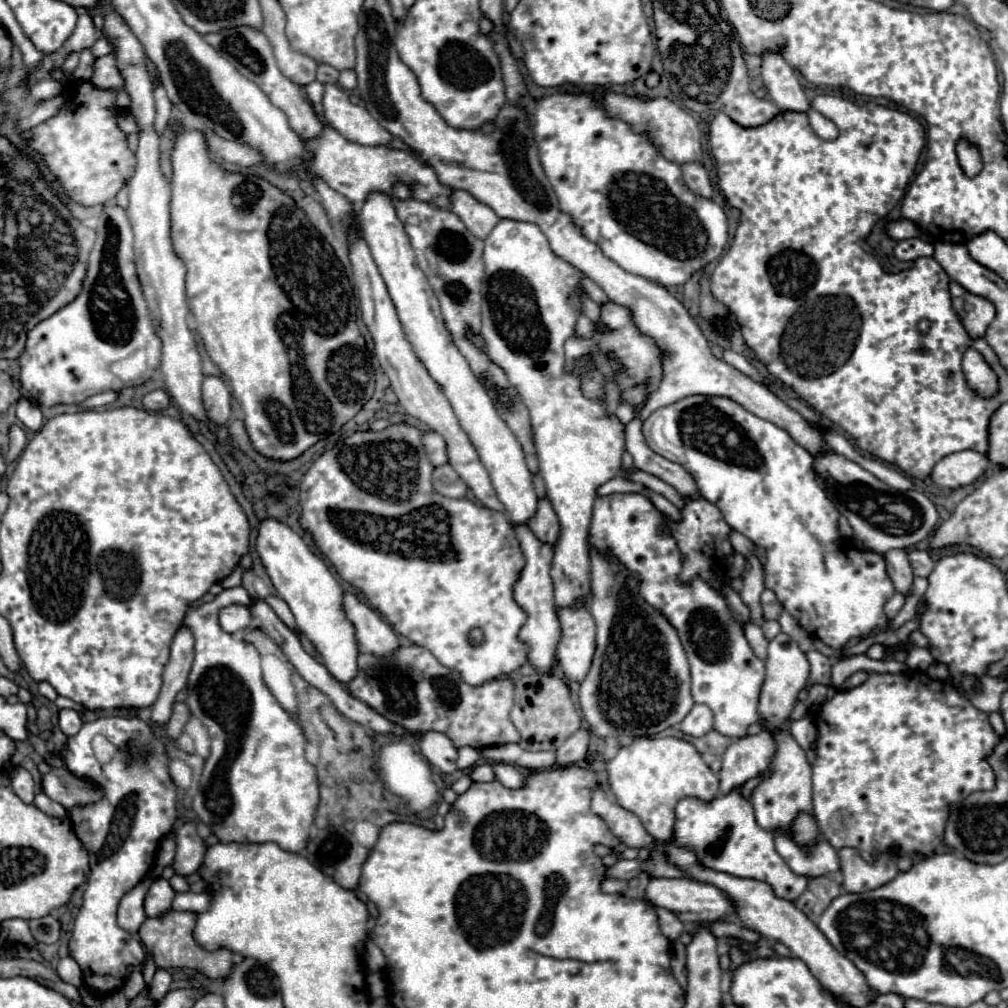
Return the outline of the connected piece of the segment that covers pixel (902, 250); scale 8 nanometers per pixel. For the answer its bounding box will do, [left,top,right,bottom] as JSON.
[895,238,934,260]

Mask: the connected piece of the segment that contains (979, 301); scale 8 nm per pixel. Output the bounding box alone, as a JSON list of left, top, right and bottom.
[951,282,995,338]

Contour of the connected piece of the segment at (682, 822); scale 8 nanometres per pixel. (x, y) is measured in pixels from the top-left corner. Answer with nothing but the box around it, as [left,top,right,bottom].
[675,788,807,900]

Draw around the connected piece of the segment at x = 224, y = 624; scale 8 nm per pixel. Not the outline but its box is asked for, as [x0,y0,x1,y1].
[219,606,251,634]

